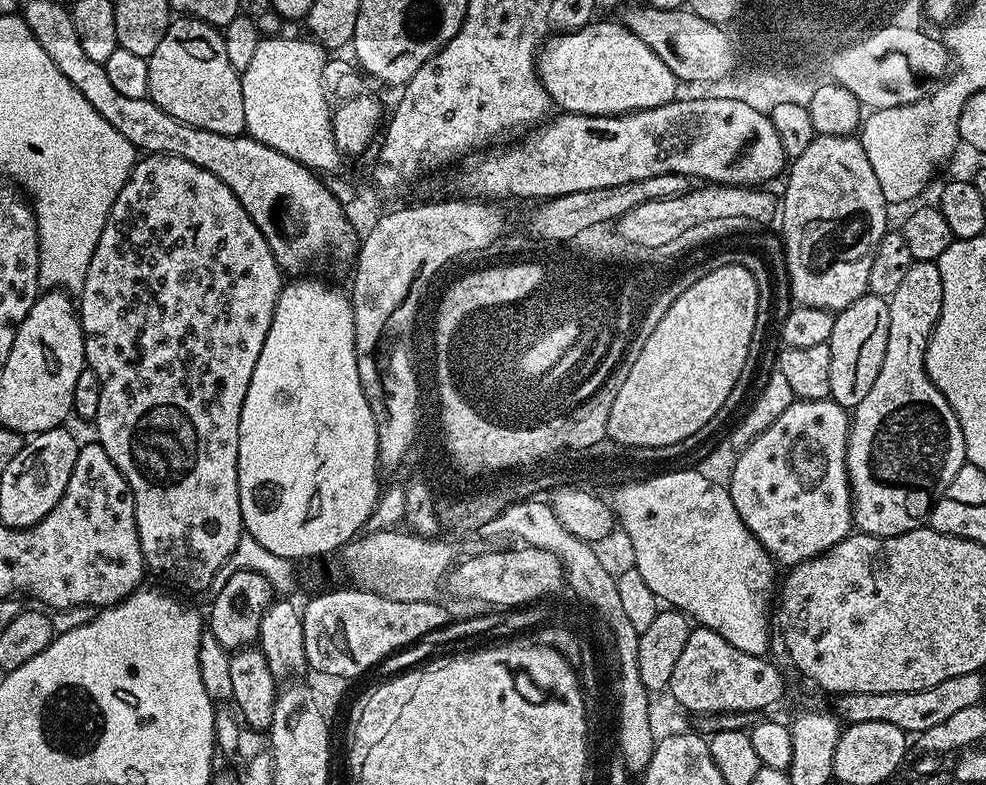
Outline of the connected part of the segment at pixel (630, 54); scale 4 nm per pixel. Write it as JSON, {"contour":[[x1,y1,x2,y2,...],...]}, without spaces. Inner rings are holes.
{"contour":[[608,20,601,24,587,24,576,32,549,36,536,54,536,77,557,109,576,112,579,116,620,116,623,112,637,112,669,104,678,96,678,81,670,66,666,66,666,62,662,62,662,58,658,58,658,54,646,42,642,42,642,38,638,38,638,34,625,28,623,23,611,24]]}

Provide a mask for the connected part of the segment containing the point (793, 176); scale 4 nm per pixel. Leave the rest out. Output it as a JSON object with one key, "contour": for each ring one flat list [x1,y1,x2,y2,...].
{"contour":[[817,134,810,142,810,146,806,146,805,152,791,161,786,172,787,176,788,185,784,188,784,200,782,196,782,216,784,212,782,239,788,262,791,299,796,304,818,306,835,314,868,292,870,266,874,266,874,254,882,238,890,230,889,202,882,194,882,186,878,186,874,166,870,166,870,158,866,158,866,150,855,135]]}

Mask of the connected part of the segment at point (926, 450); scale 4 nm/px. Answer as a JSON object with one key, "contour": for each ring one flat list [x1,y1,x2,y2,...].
{"contour":[[918,260,912,263,910,270,906,270,898,290,894,290,894,294,887,297,887,301,890,310,890,334,886,334,886,358,882,358,882,370,878,374,878,378,874,378,874,386,870,386,866,398,862,398,862,402,858,402,858,406,851,413,848,426,848,445,846,446,848,485,852,488,852,523,866,536,897,536,921,527,929,519,936,499,946,490,946,486,950,486,950,482,954,482,954,474,958,474,958,470,962,470,962,466,966,463,966,446,962,438,962,426,958,426,958,418,954,414,950,402,946,402,946,398,938,390,938,386,934,386,934,382,930,382,924,365,926,346,930,342,932,331,938,322,938,314,942,310,942,274,938,274,936,262,934,260]]}

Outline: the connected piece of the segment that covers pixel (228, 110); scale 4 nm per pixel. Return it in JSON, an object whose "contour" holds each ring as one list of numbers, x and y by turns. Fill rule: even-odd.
{"contour":[[177,15,169,24,166,34,162,34,162,42,158,42,154,54,147,57,147,62,149,66,147,99,153,100,162,110,166,110,166,114,174,114,178,122,198,126,198,130,214,130,214,134,239,136,245,131,241,73,236,72,234,66,230,64,221,29,193,16]]}

